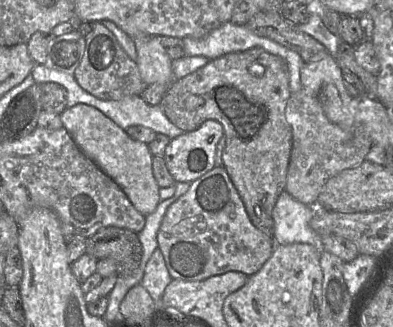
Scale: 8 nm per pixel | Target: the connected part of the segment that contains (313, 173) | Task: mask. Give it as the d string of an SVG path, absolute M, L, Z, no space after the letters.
M303 88L290 94L285 117L292 130L285 190L301 203L316 206L317 197L328 179L365 160L372 147L371 140L362 131L344 129L329 121L318 101Z

